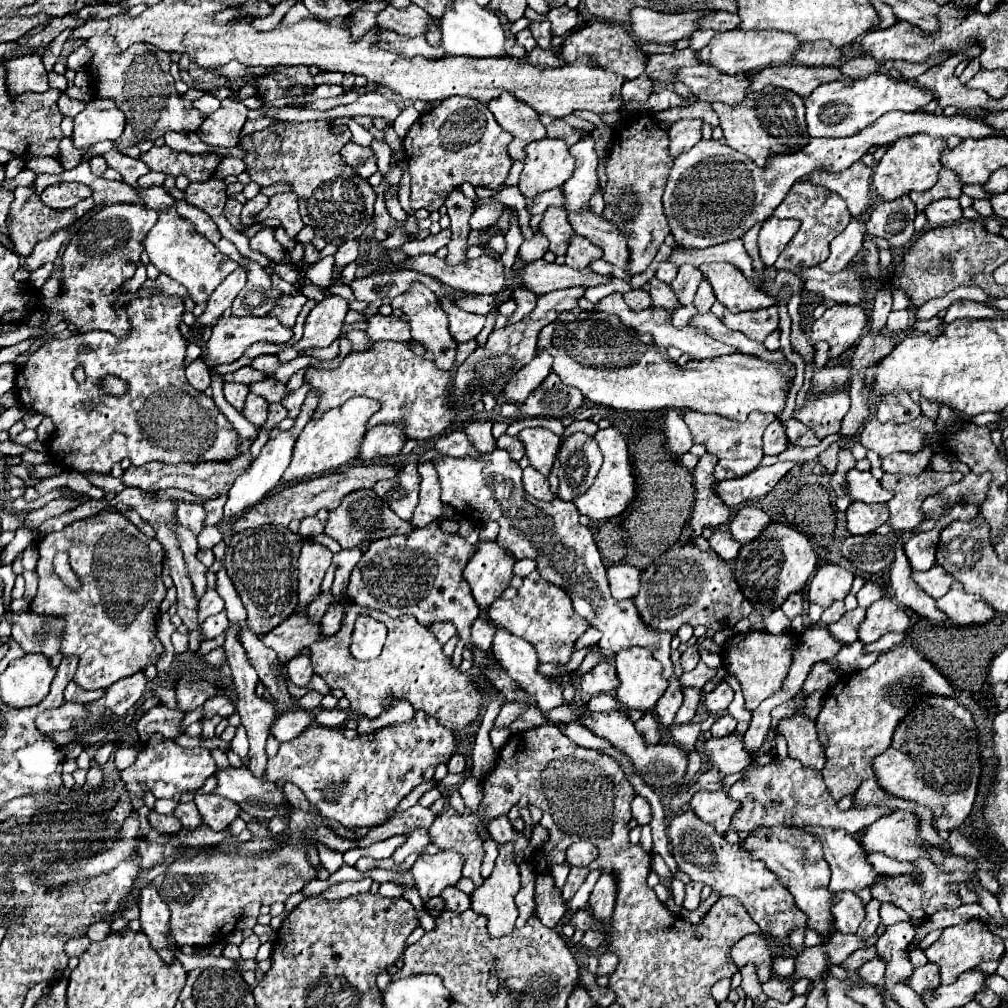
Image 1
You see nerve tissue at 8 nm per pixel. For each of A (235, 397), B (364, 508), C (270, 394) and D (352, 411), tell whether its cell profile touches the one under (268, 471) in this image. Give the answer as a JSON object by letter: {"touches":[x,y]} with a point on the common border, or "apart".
{"A":"apart","B":"apart","C":"apart","D":{"touches":[290,458]}}

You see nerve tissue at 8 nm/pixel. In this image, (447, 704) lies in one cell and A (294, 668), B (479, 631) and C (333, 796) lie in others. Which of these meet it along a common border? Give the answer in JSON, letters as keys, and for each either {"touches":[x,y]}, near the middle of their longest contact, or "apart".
{"A":{"touches":[311,663]},"B":"apart","C":{"touches":[438,720]}}

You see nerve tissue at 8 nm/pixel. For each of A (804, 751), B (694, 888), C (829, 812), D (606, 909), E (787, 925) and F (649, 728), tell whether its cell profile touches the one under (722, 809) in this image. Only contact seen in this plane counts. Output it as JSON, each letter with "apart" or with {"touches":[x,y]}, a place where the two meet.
{"A":"apart","B":"apart","C":{"touches":[736,801]},"D":"apart","E":{"touches":[705,821]},"F":"apart"}

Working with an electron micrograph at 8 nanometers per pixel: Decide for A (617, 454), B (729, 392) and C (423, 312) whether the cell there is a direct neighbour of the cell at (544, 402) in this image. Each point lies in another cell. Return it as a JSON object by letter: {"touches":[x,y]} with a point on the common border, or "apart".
{"A":"apart","B":{"touches":[569,385]},"C":"apart"}

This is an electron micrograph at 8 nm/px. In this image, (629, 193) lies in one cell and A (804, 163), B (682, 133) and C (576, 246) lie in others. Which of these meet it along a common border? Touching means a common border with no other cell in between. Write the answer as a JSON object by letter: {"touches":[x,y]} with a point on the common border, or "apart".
{"A":{"touches":[662,196]},"B":{"touches":[668,145]},"C":"apart"}

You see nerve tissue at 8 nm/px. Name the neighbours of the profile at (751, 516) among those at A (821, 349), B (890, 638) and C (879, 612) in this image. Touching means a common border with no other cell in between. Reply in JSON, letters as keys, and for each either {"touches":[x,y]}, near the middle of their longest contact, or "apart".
{"A":"apart","B":"apart","C":"apart"}

